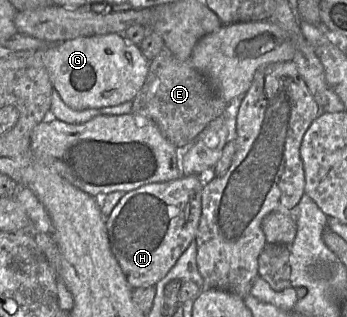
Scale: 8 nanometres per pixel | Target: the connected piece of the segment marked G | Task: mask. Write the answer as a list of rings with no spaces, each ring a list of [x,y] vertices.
[[[117,33],[50,44],[41,59],[54,89],[65,104],[74,110],[112,107],[132,101],[141,90],[149,71],[149,60],[139,46],[128,41],[124,34]]]

